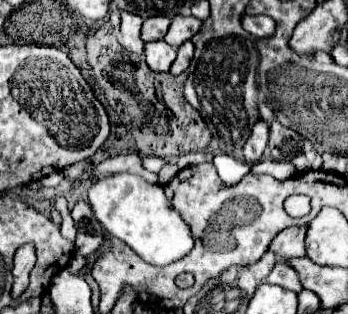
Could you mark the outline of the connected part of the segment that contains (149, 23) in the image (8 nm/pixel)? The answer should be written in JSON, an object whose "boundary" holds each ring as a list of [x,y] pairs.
{"boundary":[[[155,16],[155,18],[147,18],[143,22],[143,32],[141,38],[143,42],[151,42],[151,40],[161,40],[167,34],[169,28],[169,18],[167,16]]]}

